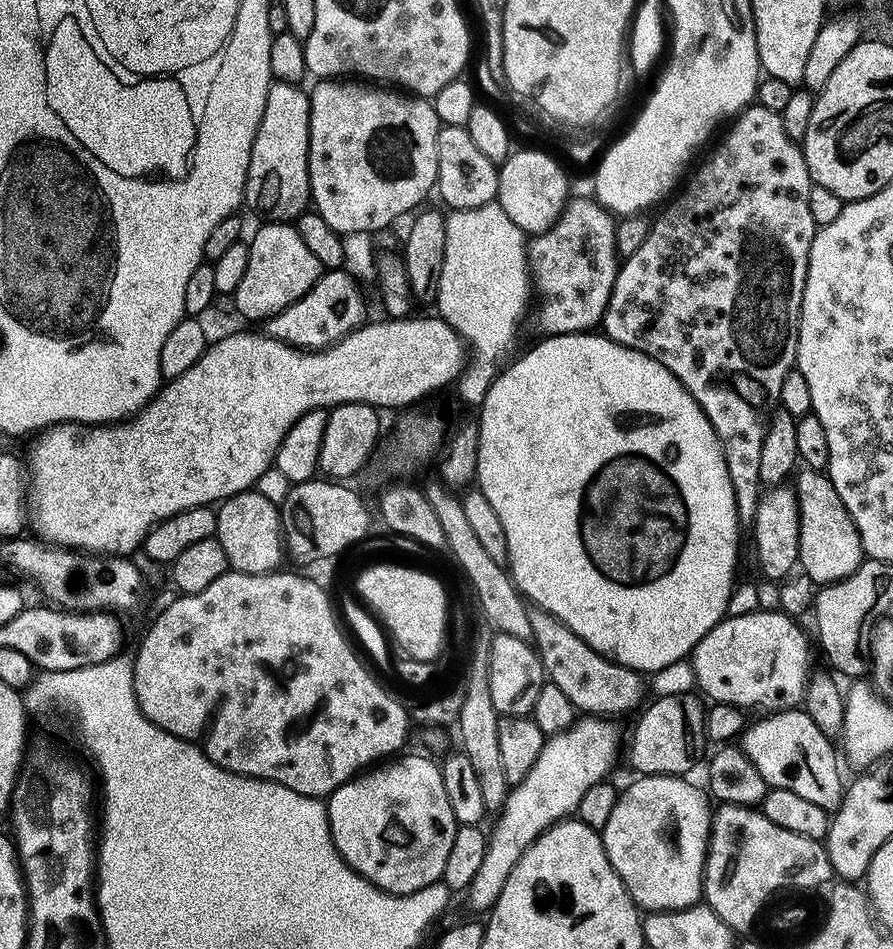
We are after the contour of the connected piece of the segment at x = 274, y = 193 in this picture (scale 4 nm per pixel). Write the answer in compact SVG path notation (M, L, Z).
M272 82L266 94L266 106L250 150L250 166L244 183L245 205L249 204L268 222L296 222L309 211L312 199L308 173L310 142L309 93L300 84Z

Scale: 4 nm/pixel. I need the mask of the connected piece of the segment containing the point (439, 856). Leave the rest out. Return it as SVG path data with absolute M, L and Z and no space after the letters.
M397 755L363 774L353 776L338 786L338 790L334 790L326 800L330 834L344 861L362 874L362 878L395 896L414 894L443 877L446 858L450 858L450 846L454 846L458 827L454 810L450 810L450 798L446 798L441 765L424 756L404 755Z

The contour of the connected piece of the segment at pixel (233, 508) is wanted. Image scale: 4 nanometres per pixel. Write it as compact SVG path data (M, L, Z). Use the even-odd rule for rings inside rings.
M258 490L239 492L219 501L215 537L222 550L226 550L229 569L234 572L245 572L251 576L275 572L286 560L279 507Z

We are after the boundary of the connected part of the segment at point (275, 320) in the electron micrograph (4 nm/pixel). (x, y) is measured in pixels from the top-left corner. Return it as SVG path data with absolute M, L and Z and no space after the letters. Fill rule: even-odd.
M343 270L325 271L319 278L318 282L314 282L314 286L306 294L302 294L302 298L298 298L298 302L294 302L290 306L286 306L286 310L282 310L278 314L274 314L268 320L263 321L263 331L278 342L286 342L293 344L296 348L305 350L319 350L321 348L329 348L335 344L337 340L341 340L348 333L353 332L355 328L365 323L364 316L364 292L360 289L361 281L351 276L350 273Z

